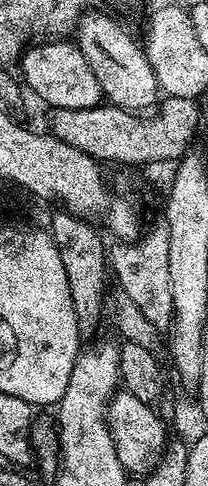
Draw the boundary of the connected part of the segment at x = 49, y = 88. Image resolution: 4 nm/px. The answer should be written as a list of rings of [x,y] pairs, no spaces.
[[[52,38],[25,48],[18,61],[18,69],[20,68],[21,72],[19,75],[27,91],[31,95],[33,92],[38,99],[45,100],[49,109],[95,108],[102,100],[98,78],[84,61],[80,47],[72,42],[67,44],[68,42],[64,38]]]

